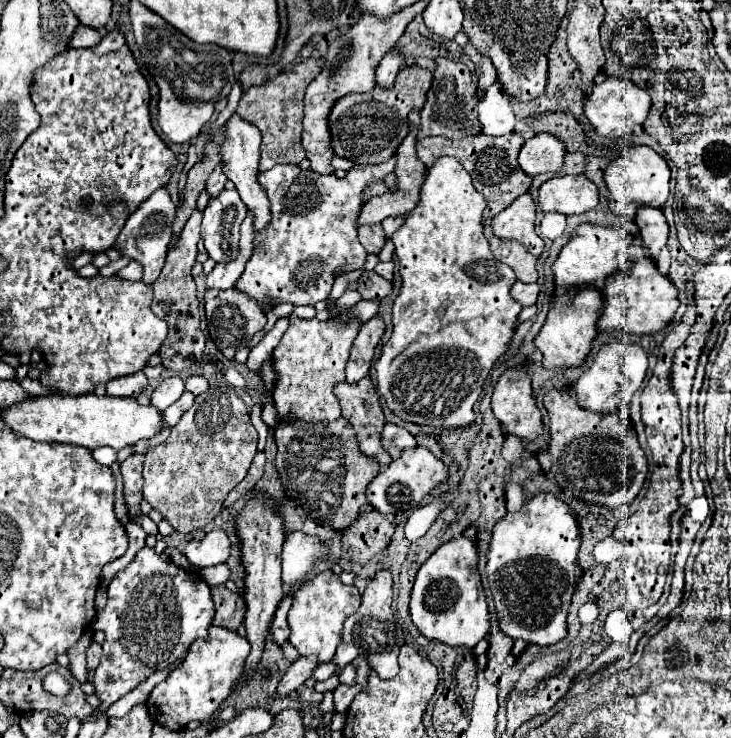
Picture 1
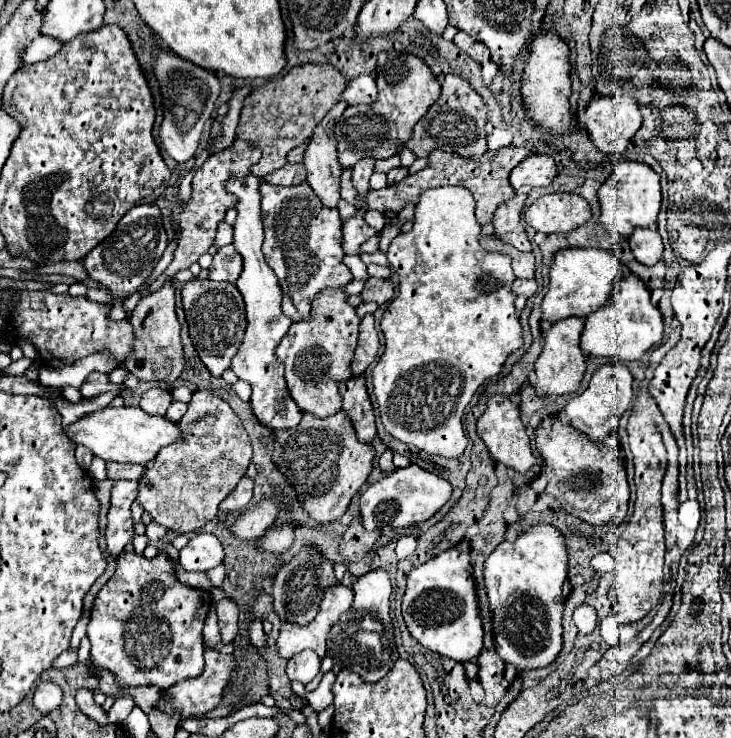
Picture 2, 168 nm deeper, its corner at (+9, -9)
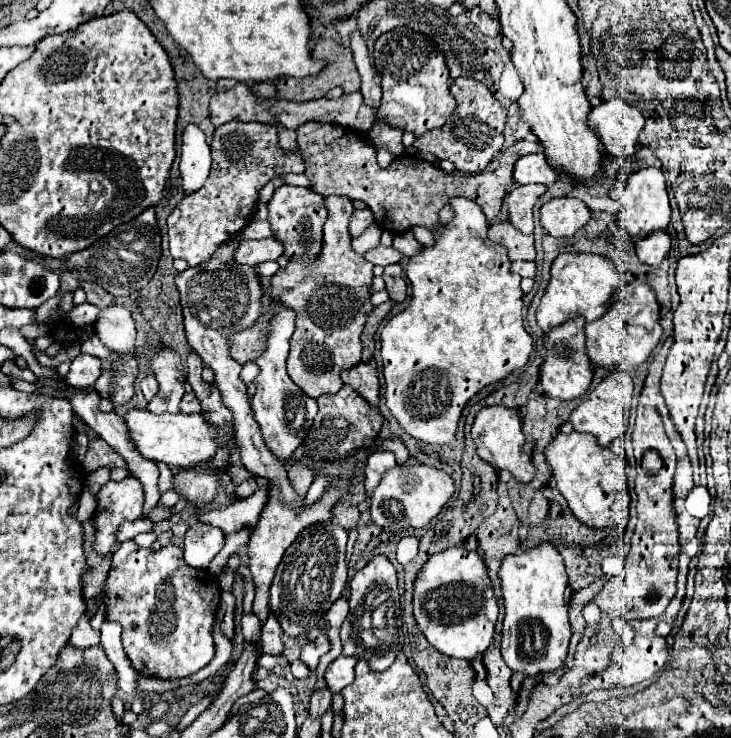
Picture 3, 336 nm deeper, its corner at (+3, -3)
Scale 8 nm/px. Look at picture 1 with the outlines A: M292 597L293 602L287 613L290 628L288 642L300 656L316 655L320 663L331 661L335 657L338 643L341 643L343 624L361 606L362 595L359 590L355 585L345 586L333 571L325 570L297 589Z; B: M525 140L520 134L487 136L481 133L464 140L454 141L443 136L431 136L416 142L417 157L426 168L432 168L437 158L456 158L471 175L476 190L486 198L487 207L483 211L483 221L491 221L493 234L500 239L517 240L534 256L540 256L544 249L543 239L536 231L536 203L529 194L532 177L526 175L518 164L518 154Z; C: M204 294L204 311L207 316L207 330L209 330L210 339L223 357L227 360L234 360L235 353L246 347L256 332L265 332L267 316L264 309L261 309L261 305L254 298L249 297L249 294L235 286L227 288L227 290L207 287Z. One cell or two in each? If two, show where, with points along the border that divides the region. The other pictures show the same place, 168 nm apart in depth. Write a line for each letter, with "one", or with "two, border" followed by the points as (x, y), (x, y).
A: one
B: two, border (528, 191), (518, 195), (499, 211), (491, 221)
C: one

